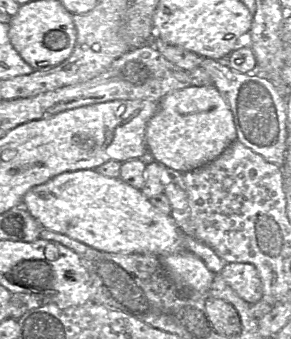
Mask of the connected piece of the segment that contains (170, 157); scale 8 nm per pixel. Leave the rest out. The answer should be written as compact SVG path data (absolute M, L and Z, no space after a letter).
M212 84L188 86L162 97L157 112L148 121L145 139L155 161L185 173L215 160L237 139L237 134L230 108Z

